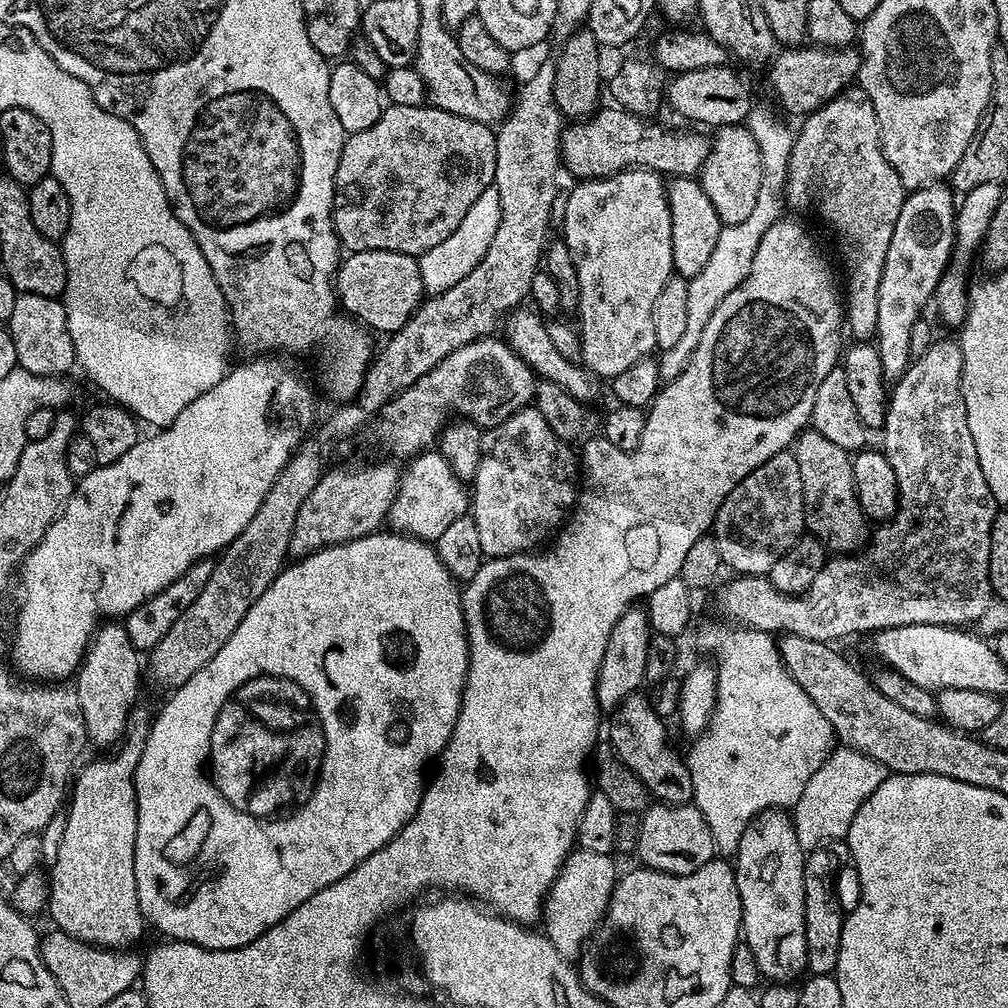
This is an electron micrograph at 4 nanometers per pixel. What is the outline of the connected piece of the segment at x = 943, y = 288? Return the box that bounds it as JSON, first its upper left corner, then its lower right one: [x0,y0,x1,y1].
[934,183,1003,328]

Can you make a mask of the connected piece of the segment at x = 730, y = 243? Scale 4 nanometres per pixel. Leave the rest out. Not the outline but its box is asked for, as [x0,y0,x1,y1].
[674,106,794,355]

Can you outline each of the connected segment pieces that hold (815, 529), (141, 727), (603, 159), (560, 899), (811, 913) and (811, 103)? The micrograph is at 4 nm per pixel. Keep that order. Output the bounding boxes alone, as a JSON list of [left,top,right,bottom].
[[794,430,870,553],[46,710,150,949],[560,107,710,181],[542,848,618,962],[804,842,850,976],[767,46,860,118]]

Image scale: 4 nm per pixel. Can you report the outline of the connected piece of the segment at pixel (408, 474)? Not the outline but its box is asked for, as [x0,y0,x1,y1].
[387,450,470,542]

